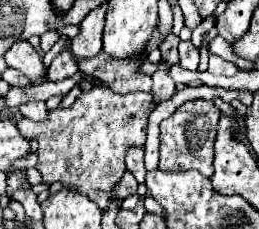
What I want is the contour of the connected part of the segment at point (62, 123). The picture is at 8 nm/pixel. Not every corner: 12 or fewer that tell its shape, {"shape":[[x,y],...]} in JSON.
{"shape":[[93,86],[45,122],[43,182],[105,210],[125,152],[145,144],[151,92]]}

